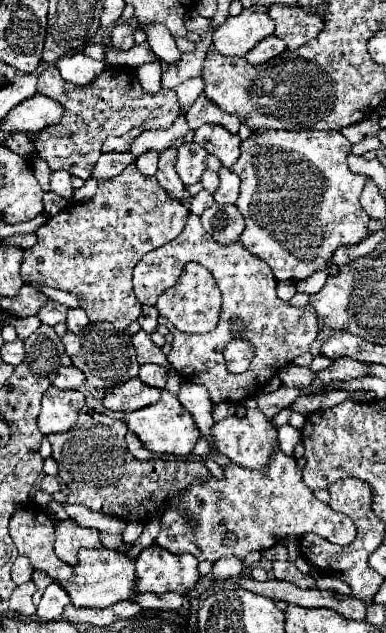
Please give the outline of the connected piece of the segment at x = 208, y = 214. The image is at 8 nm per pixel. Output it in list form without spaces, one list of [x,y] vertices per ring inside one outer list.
[[[213,204],[201,214],[203,228],[213,236],[219,244],[233,244],[239,242],[239,236],[245,230],[245,218],[237,210],[235,204]]]

